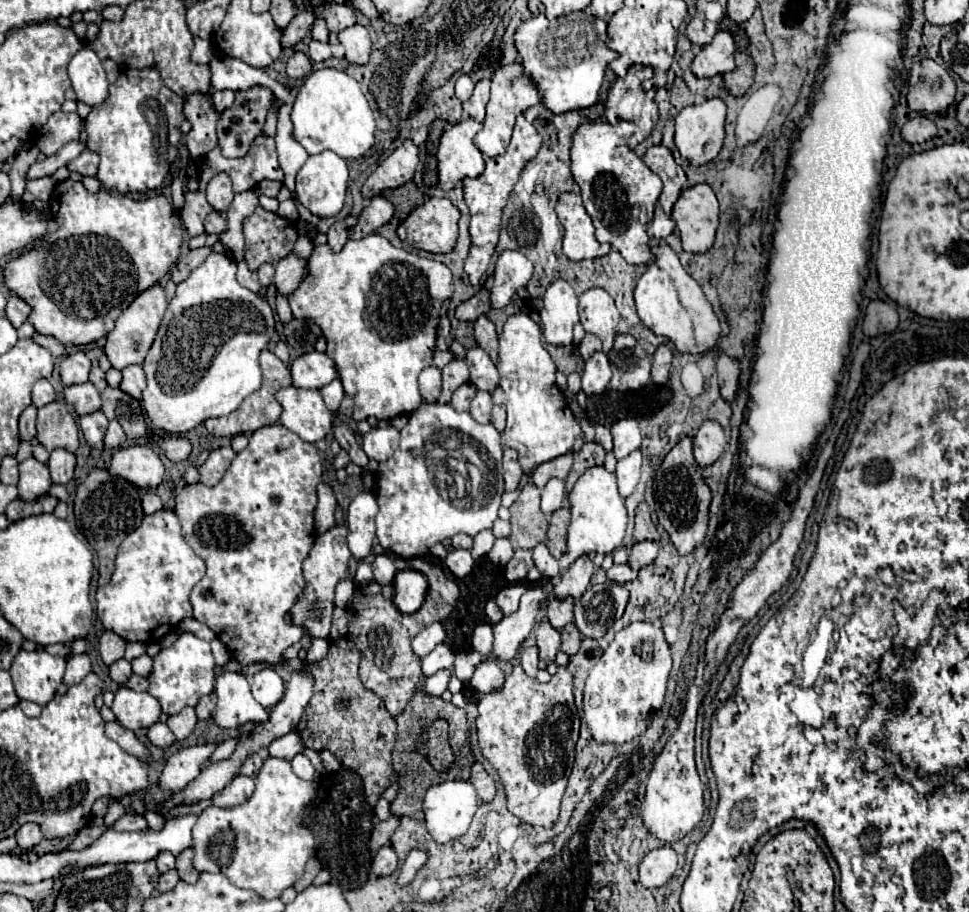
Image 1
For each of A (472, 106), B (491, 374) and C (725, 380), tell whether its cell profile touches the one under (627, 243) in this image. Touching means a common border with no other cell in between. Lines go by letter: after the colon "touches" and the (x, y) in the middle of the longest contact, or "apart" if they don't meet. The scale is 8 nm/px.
A: apart
B: apart
C: apart

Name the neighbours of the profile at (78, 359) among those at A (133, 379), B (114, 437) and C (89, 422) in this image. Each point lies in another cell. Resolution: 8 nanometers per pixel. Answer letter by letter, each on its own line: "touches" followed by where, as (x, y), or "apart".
A: apart
B: apart
C: apart

